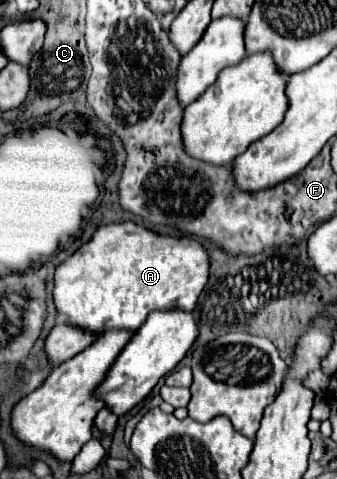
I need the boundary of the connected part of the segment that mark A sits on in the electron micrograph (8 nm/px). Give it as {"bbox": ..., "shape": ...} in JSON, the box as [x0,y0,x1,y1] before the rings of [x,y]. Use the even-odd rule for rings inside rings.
{"bbox":[54,222,210,334],"shape":[[[114,222],[100,226],[90,242],[76,250],[66,262],[56,268],[56,286],[54,286],[54,304],[60,314],[66,312],[68,322],[102,334],[110,328],[138,330],[146,316],[154,310],[194,310],[198,296],[202,294],[210,276],[210,260],[204,244],[194,238],[174,238],[156,234],[136,222]]]}

